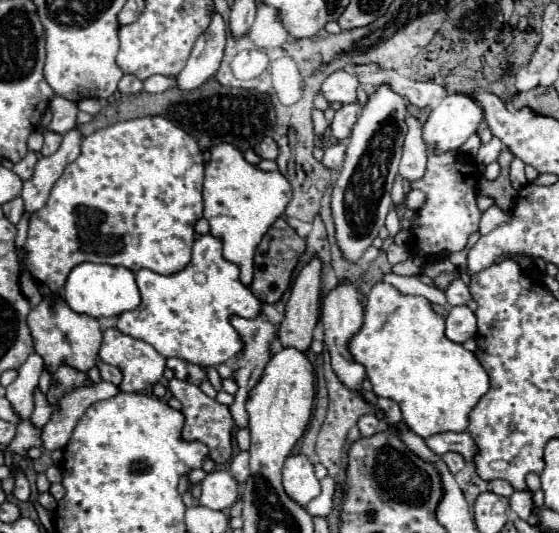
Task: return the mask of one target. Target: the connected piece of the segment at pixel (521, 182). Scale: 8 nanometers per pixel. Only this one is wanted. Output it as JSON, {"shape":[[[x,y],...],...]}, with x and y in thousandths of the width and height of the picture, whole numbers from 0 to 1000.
{"shape":[[[919,298],[912,310],[912,340],[916,340],[919,355],[934,355],[945,343],[945,336],[937,328],[937,306],[930,298]]]}

